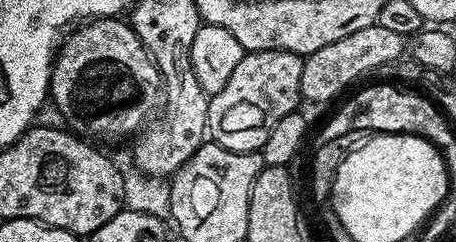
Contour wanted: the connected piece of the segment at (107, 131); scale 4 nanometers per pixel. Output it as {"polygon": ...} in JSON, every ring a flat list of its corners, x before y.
{"polygon":[[99,17,86,20,80,27,74,28,64,38,51,71,49,97,65,116,64,124,78,137,93,143,117,141,120,137,129,137,132,133,139,132,144,127,145,120,159,109,163,101,161,73,157,70,153,56,133,30,132,24,128,20,121,20,125,19]]}

